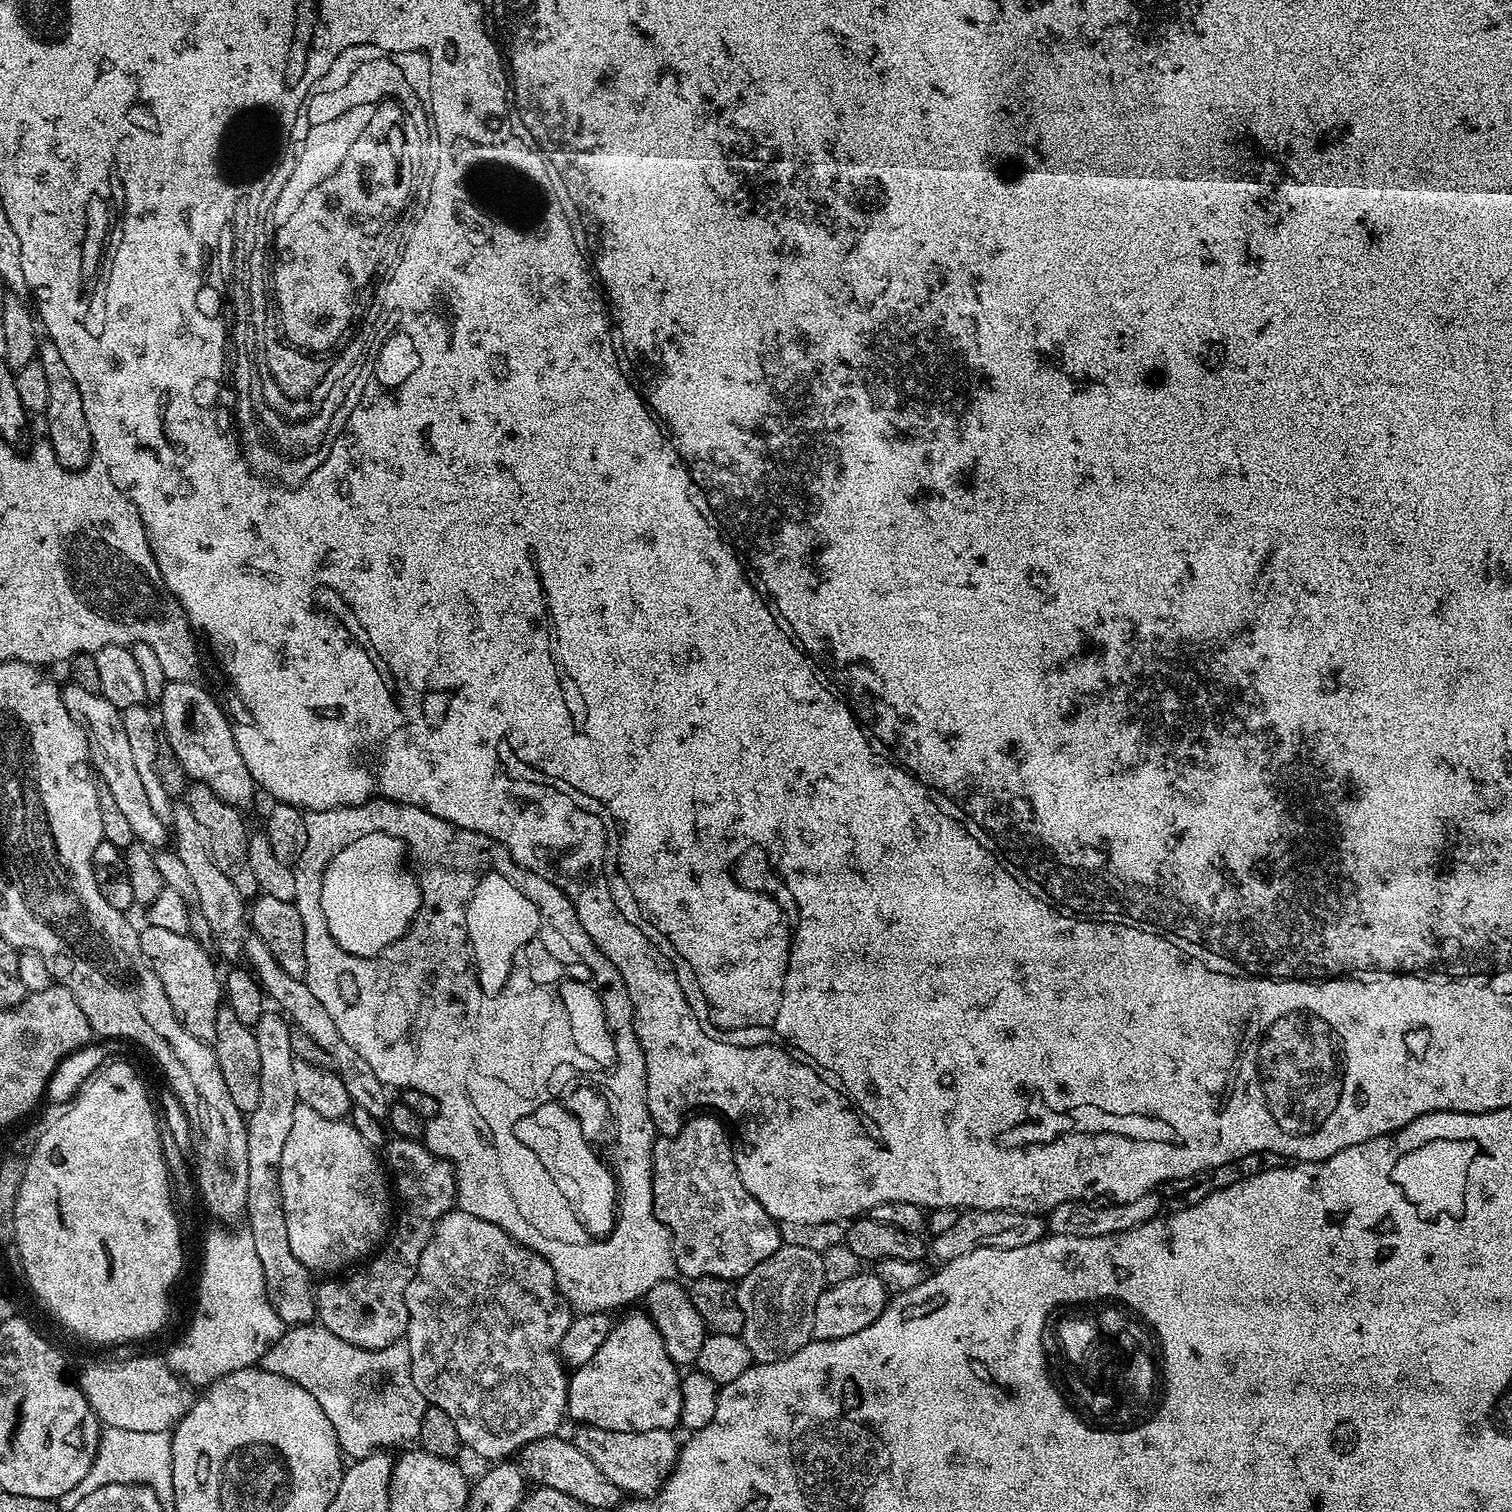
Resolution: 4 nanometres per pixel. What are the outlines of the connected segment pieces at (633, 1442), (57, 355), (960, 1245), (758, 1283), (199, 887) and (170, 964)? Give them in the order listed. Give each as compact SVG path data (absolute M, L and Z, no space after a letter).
M589 1424L577 1427L575 1430L577 1432L571 1433L570 1439L576 1448L582 1450L582 1454L586 1454L586 1458L590 1458L590 1462L594 1462L594 1466L598 1466L598 1470L602 1470L602 1474L606 1474L606 1478L610 1478L610 1482L614 1482L614 1486L618 1486L621 1493L632 1498L651 1498L657 1495L664 1487L664 1482L672 1472L672 1467L676 1465L676 1459L680 1457L682 1444L679 1439L676 1441L677 1433L672 1430L607 1432Z
M50 342L41 343L38 348L38 362L46 374L50 397L42 414L43 420L45 419L44 424L48 427L46 443L54 450L56 460L63 468L73 470L85 468L89 460L93 459L94 449L90 422L86 422L82 410L82 390L78 390L78 382L74 382L66 361L62 359L62 353L58 351L58 346Z
M970 1208L960 1212L958 1222L942 1234L932 1236L930 1252L937 1256L937 1261L947 1262L962 1254L970 1254L970 1250L993 1248L994 1250L1014 1250L1018 1246L1030 1246L1030 1242L1038 1242L1046 1234L1046 1220L1043 1215L1034 1212L1015 1212L1014 1210L982 1210Z
M784 1244L777 1252L770 1254L770 1258L758 1262L758 1266L750 1270L750 1274L742 1277L736 1290L744 1319L742 1339L755 1363L773 1364L793 1356L798 1350L802 1350L802 1346L808 1344L814 1330L814 1306L818 1306L818 1298L824 1293L825 1287L820 1253L789 1244Z
M178 800L173 803L172 823L170 825L172 844L185 869L189 871L190 880L194 884L197 903L200 904L200 916L208 926L211 939L221 956L228 962L237 961L243 955L243 944L246 935L245 899L231 885L218 864L214 860L214 850L211 849L211 839L203 825L194 817L187 801Z
M148 924L139 929L140 949L148 965L154 970L158 982L162 984L162 990L166 992L166 998L170 1000L170 1006L174 1014L180 1020L180 1025L194 1038L205 1042L215 1041L216 1019L218 1010L222 1007L222 976L216 973L216 964L209 954L198 944L197 937L192 934L175 932L174 930L162 930L162 926Z

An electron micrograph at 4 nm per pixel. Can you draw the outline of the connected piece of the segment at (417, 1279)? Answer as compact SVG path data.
M453 1210L437 1222L426 1250L422 1250L414 1278L410 1286L406 1286L406 1314L408 1315L406 1343L410 1350L414 1386L418 1386L418 1394L422 1394L422 1398L431 1407L446 1410L446 1414L454 1418L460 1443L465 1449L473 1448L478 1455L485 1456L488 1462L499 1462L511 1457L513 1455L511 1452L519 1453L525 1444L557 1435L556 1427L566 1420L568 1410L569 1373L560 1358L560 1347L566 1330L572 1325L574 1313L568 1307L568 1301L560 1291L554 1270L550 1262L546 1262L546 1258L542 1258L524 1244L517 1244L512 1237L508 1236L506 1230L502 1230L494 1222L480 1221L474 1218L474 1214Z

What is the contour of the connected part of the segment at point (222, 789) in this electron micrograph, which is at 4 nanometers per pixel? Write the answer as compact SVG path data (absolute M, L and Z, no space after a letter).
M195 679L170 680L164 685L158 701L158 720L162 725L162 736L173 747L177 761L183 766L189 781L205 784L228 804L248 810L258 793L242 754L234 742L232 721L227 711L216 705L216 700Z

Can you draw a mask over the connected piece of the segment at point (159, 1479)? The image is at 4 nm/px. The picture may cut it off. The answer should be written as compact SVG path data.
M104 1428L100 1434L100 1445L96 1457L92 1460L90 1470L86 1470L86 1478L59 1498L61 1509L71 1510L86 1498L86 1494L94 1494L107 1484L144 1484L162 1502L168 1510L176 1503L174 1494L174 1474L172 1473L172 1438L168 1432L143 1432L142 1430L118 1430L117 1428Z

